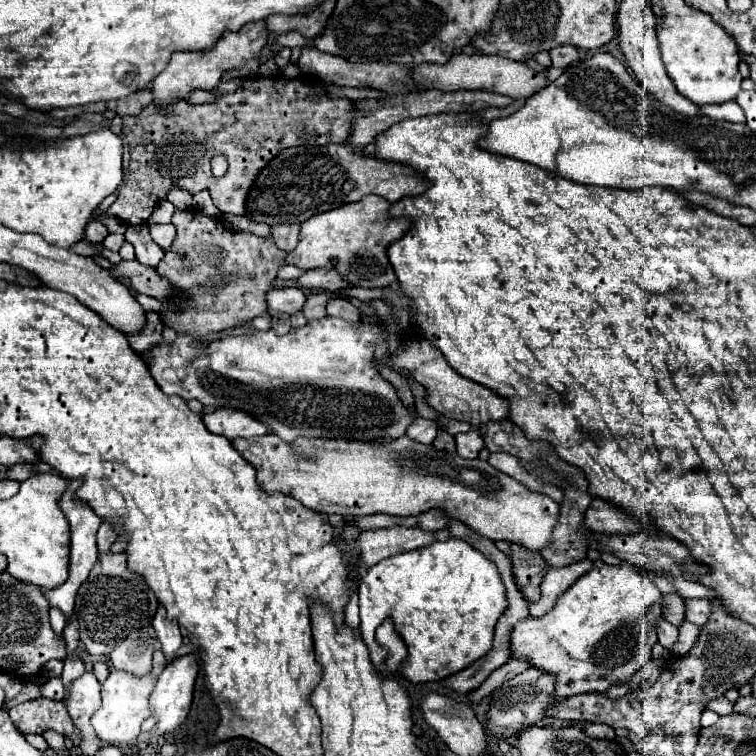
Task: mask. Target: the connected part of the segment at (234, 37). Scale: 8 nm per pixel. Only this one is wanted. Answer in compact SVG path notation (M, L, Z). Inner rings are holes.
M257 21L257 23L245 25L237 33L225 33L211 51L173 53L163 73L159 73L157 79L153 81L153 87L151 87L153 103L165 109L175 99L187 99L195 89L215 89L227 71L231 75L243 75L243 77L255 75L259 71L259 55L267 39L269 39L269 33L265 29L265 21Z

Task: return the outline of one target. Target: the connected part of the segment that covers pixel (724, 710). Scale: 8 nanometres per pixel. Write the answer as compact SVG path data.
M715 697L715 699L711 699L711 701L707 701L705 703L705 709L711 709L711 711L715 711L717 715L729 715L729 713L733 713L733 703L727 699L727 697Z

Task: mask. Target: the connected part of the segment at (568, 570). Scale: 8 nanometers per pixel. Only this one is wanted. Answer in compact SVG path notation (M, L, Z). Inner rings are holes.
M583 559L579 563L573 563L571 567L563 567L563 569L549 569L547 575L543 577L541 583L541 597L539 601L535 601L531 605L531 617L539 619L543 617L553 605L555 601L589 569L593 567L593 563L589 559Z

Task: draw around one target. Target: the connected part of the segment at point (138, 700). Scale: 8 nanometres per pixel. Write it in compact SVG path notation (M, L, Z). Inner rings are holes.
M111 671L105 683L101 685L101 707L91 717L91 727L95 735L101 739L103 745L115 745L119 749L125 749L133 743L137 743L137 737L141 733L141 723L151 715L149 711L149 695L155 687L155 679L151 675L135 677L121 671Z

